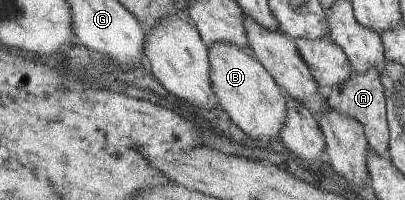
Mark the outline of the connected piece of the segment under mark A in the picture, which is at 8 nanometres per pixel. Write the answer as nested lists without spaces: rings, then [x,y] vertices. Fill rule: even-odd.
[[[370,67],[364,73],[356,73],[351,70],[348,79],[340,83],[338,87],[332,85],[331,91],[326,99],[328,106],[336,113],[348,115],[352,119],[361,122],[364,127],[365,138],[368,141],[369,149],[374,149],[378,155],[387,154],[389,143],[388,115],[385,113],[385,93],[378,69]]]

